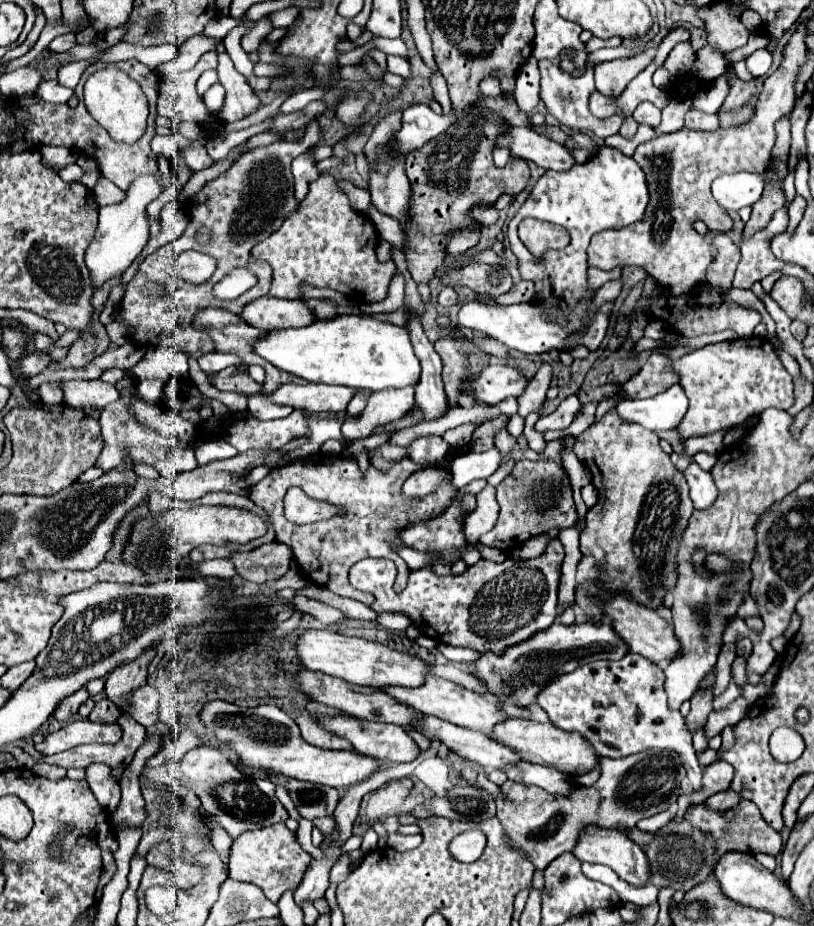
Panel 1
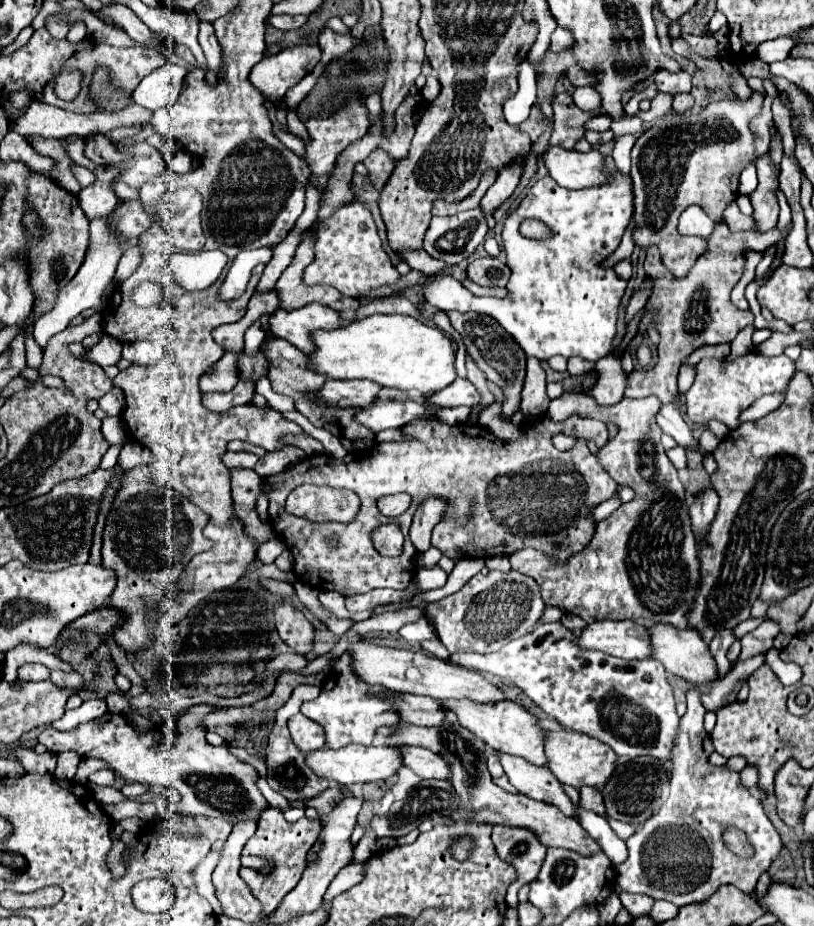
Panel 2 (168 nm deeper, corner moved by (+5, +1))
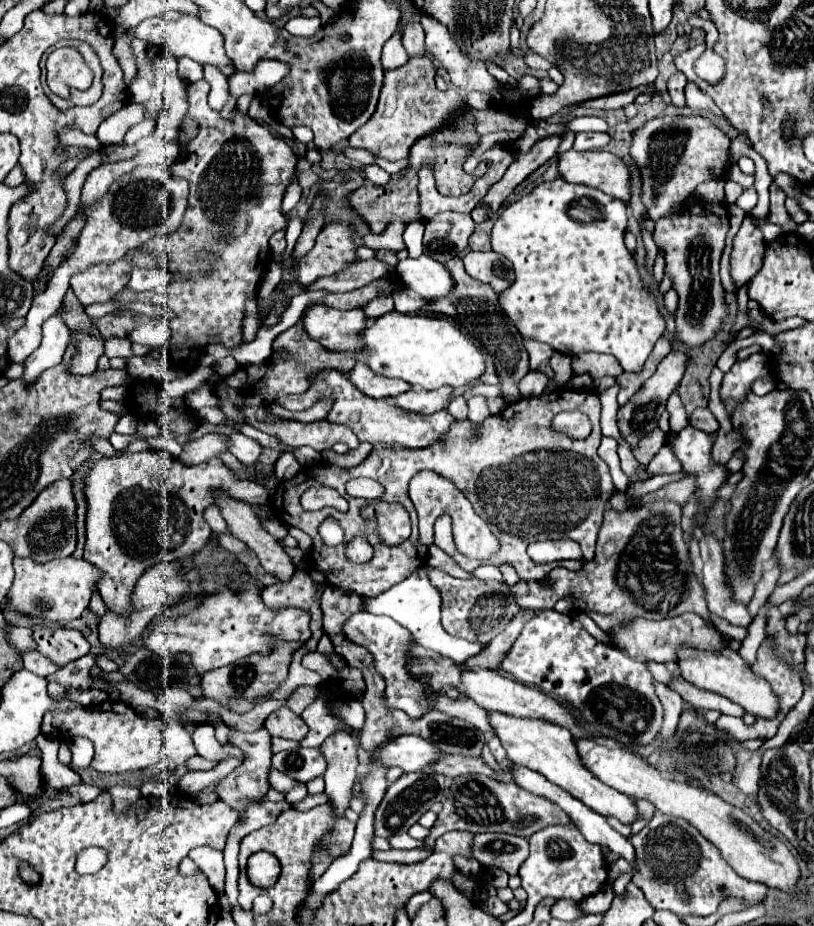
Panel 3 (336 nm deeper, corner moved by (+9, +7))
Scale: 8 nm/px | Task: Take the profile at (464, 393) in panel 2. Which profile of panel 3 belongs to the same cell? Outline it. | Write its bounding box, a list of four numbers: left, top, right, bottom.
[396,385,454,413]

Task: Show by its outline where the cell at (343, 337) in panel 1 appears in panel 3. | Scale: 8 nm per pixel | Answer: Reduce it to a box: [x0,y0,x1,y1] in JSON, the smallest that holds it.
[354,311,486,391]

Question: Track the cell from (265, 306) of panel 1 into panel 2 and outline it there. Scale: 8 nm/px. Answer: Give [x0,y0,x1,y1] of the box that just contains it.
[270,303,342,353]

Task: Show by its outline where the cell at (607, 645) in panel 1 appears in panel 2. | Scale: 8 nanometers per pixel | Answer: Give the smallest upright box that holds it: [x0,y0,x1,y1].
[580,621,652,659]

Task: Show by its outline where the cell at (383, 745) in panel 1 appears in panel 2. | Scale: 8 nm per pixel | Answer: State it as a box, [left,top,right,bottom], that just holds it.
[400,747,450,779]

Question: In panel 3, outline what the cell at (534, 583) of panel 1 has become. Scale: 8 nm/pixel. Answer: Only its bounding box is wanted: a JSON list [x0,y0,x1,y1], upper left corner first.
[430,569,520,643]

